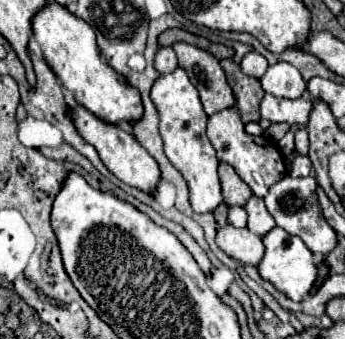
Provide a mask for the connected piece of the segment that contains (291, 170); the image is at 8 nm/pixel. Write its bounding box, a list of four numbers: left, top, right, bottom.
[286,153,312,177]

